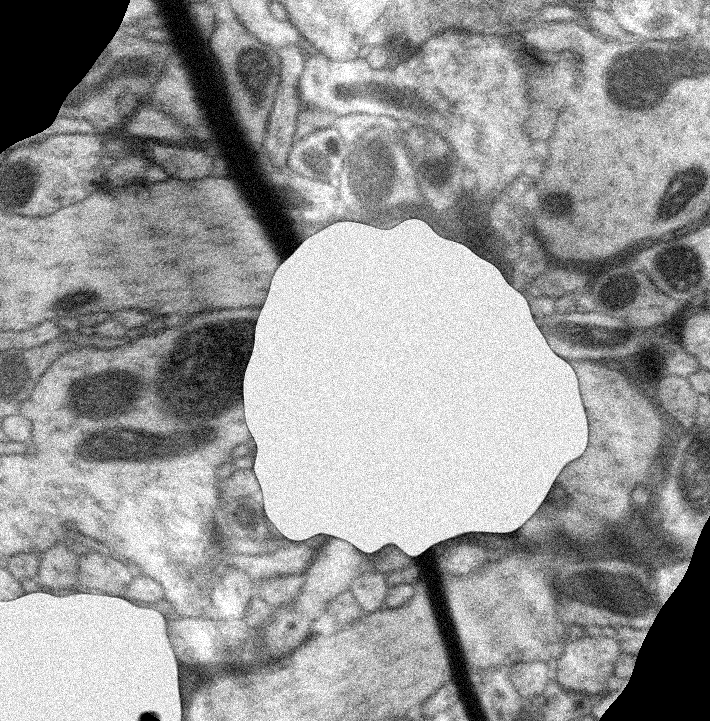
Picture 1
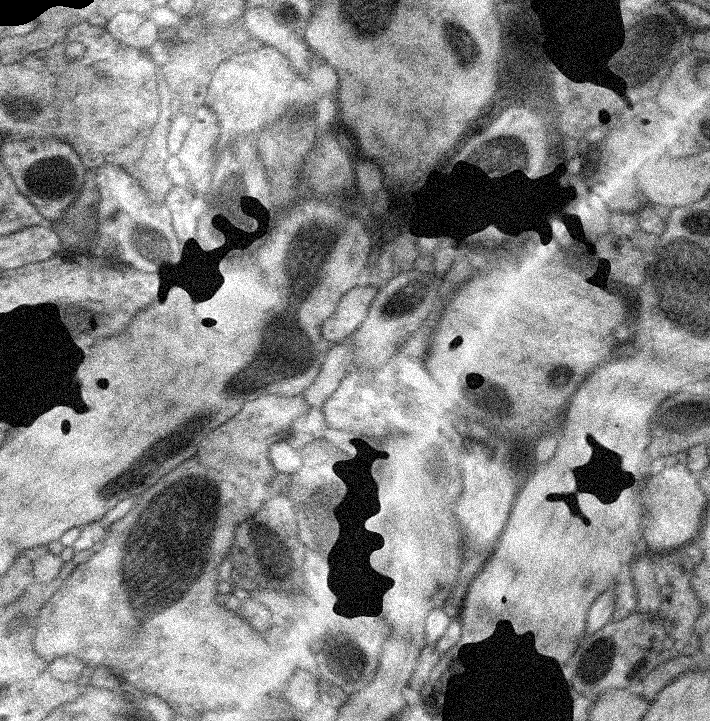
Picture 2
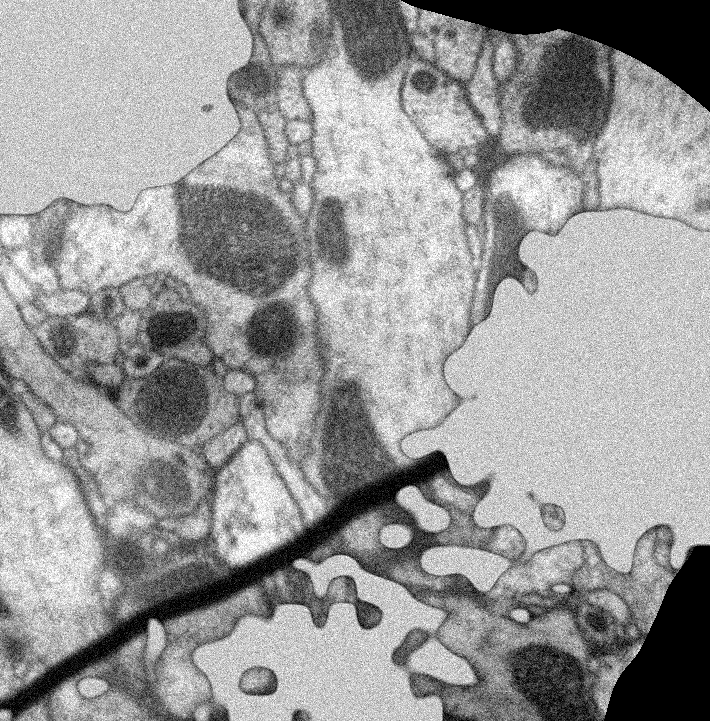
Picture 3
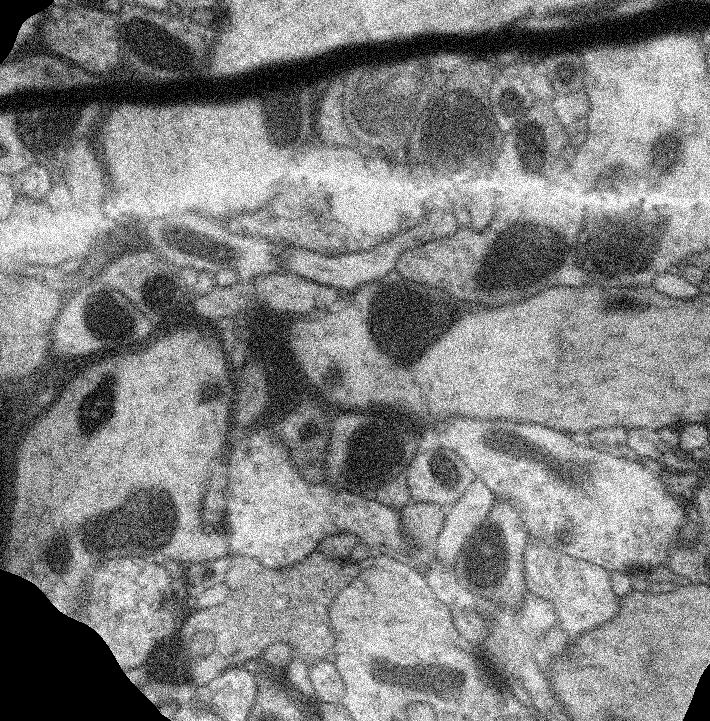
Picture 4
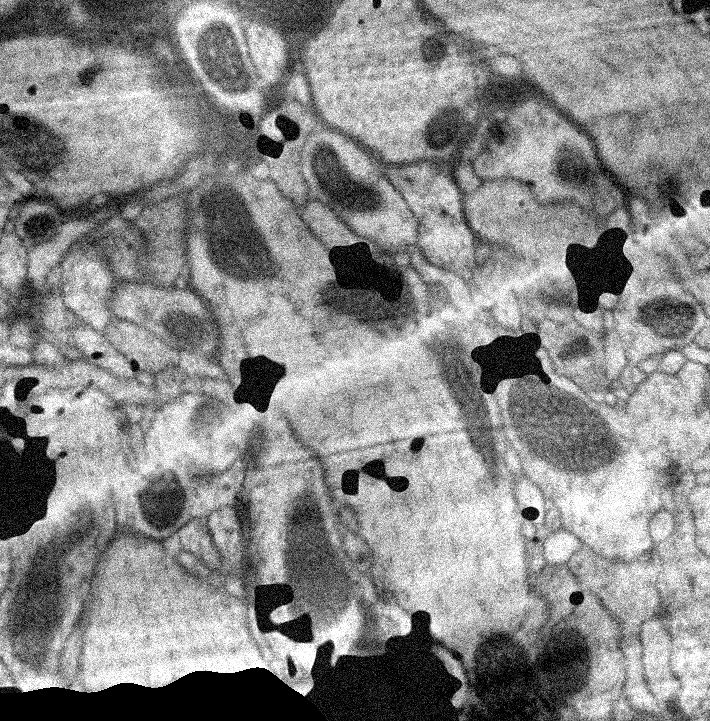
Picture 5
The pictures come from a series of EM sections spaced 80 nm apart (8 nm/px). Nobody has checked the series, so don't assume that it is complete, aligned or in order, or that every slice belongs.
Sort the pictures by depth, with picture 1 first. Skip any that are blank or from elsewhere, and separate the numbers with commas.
1, 4, 3, 2, 5

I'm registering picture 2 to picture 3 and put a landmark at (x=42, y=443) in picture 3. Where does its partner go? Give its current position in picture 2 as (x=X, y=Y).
(x=452, y=646)

